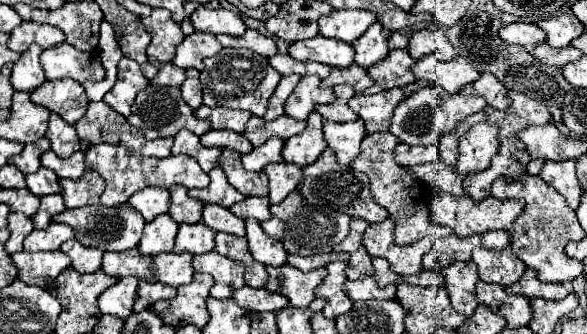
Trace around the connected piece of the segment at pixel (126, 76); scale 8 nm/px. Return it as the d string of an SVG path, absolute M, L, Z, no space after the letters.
M123 57L117 65L117 83L115 87L103 97L103 101L115 109L117 113L129 117L131 115L131 105L133 105L133 99L135 95L147 87L147 79L141 75L141 69L139 65L129 59L129 57Z

